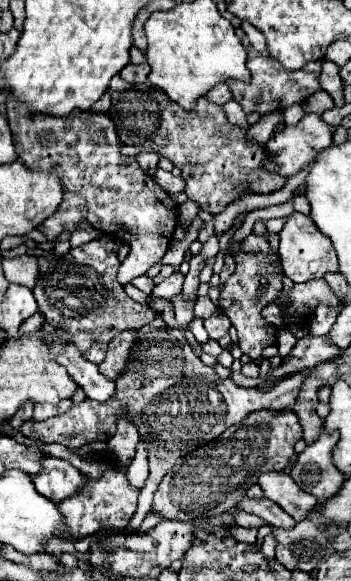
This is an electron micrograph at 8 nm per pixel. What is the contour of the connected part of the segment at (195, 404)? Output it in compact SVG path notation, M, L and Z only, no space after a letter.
M157 318L137 330L125 372L117 376L117 396L111 396L105 404L73 404L73 408L57 418L45 422L27 420L21 426L21 434L31 440L57 442L67 448L81 448L95 440L109 440L117 430L117 418L127 416L137 430L141 440L147 444L149 454L149 478L139 494L139 506L129 522L129 530L137 530L153 506L153 492L171 466L185 452L215 440L225 428L239 424L247 414L261 408L289 408L297 402L305 372L293 374L277 382L273 388L241 388L231 380L221 380L213 368L205 366L199 356L191 352L181 330L169 328L163 318Z

